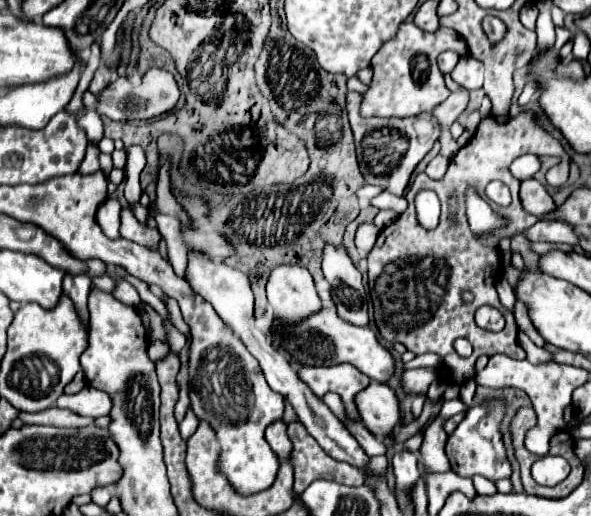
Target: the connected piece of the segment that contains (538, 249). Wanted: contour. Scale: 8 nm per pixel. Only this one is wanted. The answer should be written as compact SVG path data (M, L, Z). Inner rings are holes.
M532 242L530 243L530 250L536 252L538 254L545 254L552 250L561 250L563 252L571 252L572 248L567 247L565 244L555 244L555 243L547 243L547 242Z

